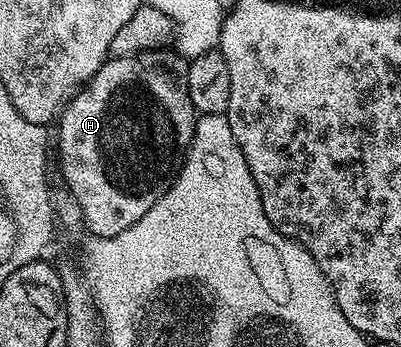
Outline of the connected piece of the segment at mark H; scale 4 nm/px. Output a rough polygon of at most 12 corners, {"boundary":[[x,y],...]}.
{"boundary":[[185,56],[107,58],[59,116],[97,239],[172,187],[197,111]]}

